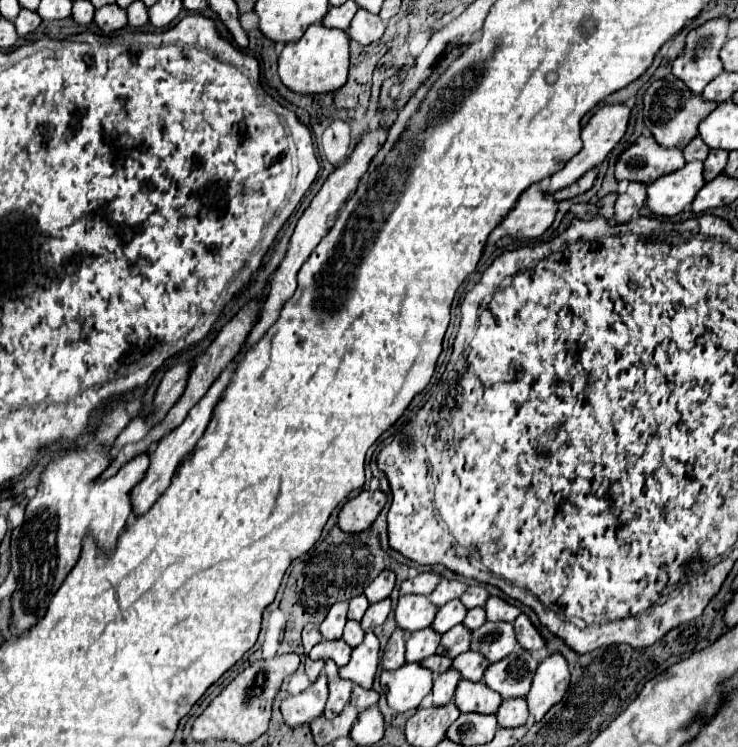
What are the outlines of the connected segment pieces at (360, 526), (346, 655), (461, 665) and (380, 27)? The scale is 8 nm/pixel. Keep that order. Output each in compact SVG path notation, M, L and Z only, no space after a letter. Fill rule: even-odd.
M361 491L357 497L349 499L339 513L339 527L347 533L365 531L381 513L387 503L387 495L383 491Z
M323 639L321 643L317 643L311 649L309 657L313 657L313 659L333 659L339 667L343 667L351 659L351 651L353 649L343 639L335 639L335 641Z
M465 651L453 659L453 669L461 671L461 677L469 681L481 681L487 667L489 661L477 651Z
M359 9L351 21L349 33L351 33L351 39L355 39L357 43L369 45L369 43L379 41L383 37L385 21L379 15L369 13L367 9Z

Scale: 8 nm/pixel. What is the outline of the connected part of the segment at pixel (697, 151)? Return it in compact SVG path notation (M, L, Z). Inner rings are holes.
M697 135L695 139L691 139L691 143L683 149L685 151L685 159L689 161L705 161L705 157L709 155L709 145L705 145L705 141Z

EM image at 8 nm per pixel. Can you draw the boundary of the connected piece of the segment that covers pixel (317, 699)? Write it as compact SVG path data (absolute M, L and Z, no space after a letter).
M321 673L321 677L317 677L317 681L311 683L309 689L305 689L299 695L287 697L281 703L281 713L283 713L285 723L291 729L295 729L295 727L301 727L303 723L317 719L325 709L327 697L329 697L327 677L325 677L325 673Z

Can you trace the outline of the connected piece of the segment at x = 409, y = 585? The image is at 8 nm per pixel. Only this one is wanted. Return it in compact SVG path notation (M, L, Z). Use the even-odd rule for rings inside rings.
M425 571L425 573L419 573L417 577L413 579L407 579L403 585L401 585L401 595L407 595L407 593L415 593L415 595L429 595L437 585L439 581L443 579L441 573L437 571Z

